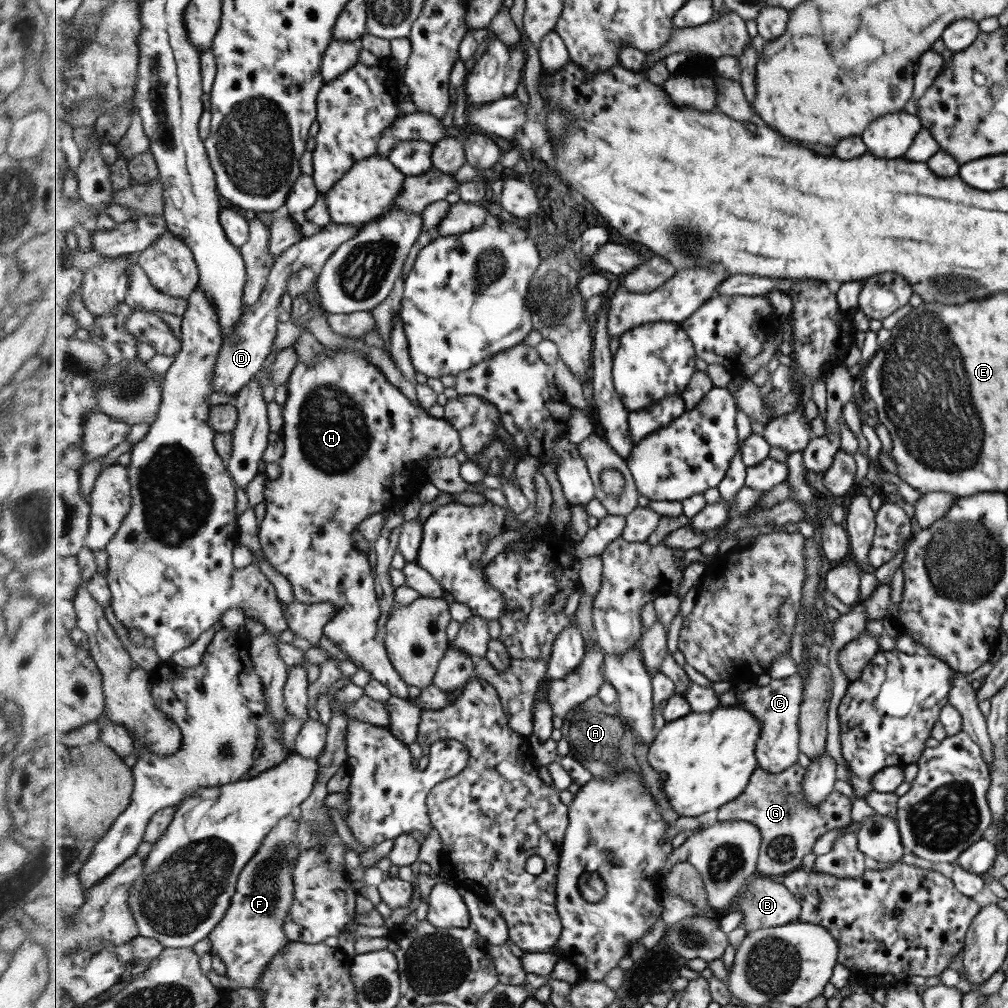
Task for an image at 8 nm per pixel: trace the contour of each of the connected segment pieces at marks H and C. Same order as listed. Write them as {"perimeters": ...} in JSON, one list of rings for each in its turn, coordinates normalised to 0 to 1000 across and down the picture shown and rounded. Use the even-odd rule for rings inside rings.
{"perimeters":[[[[329,344],[320,346],[313,356],[309,360],[297,359],[292,363],[291,369],[286,373],[284,379],[286,394],[281,403],[281,424],[279,428],[282,433],[283,448],[278,456],[279,472],[273,476],[268,476],[263,483],[264,510],[260,516],[259,523],[259,543],[261,543],[261,555],[271,562],[277,568],[282,570],[289,578],[294,597],[301,599],[314,599],[318,597],[328,597],[335,601],[333,612],[321,623],[321,630],[340,648],[343,648],[348,656],[356,664],[361,664],[369,669],[369,673],[376,675],[386,682],[390,689],[404,693],[406,690],[406,680],[394,665],[390,662],[389,656],[383,645],[382,630],[376,628],[376,617],[381,614],[383,607],[378,605],[376,591],[372,587],[372,571],[366,554],[368,549],[354,546],[352,542],[352,532],[350,528],[355,527],[358,519],[364,514],[374,510],[382,509],[383,506],[390,506],[393,501],[405,494],[411,488],[411,483],[418,470],[421,468],[420,462],[422,454],[447,454],[459,445],[455,428],[440,414],[432,415],[424,410],[424,406],[417,401],[412,403],[394,383],[386,380],[374,363],[366,360],[358,349],[354,347],[344,347],[339,344]]],[[[789,668],[780,674],[766,674],[762,680],[748,681],[739,686],[732,686],[728,678],[720,681],[727,684],[734,700],[750,707],[754,713],[755,728],[750,738],[751,757],[760,765],[773,768],[793,756],[794,743],[794,706],[798,695],[797,673]]]]}

